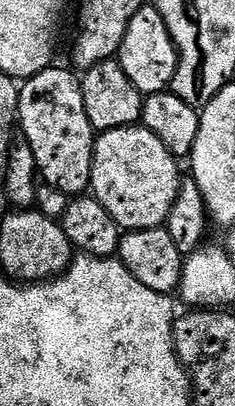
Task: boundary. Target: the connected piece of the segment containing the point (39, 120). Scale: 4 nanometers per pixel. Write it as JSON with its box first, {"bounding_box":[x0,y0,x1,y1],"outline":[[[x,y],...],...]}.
{"bounding_box":[18,65,98,196],"outline":[[[49,65],[19,87],[18,130],[34,152],[39,177],[67,196],[80,196],[92,180],[92,147],[98,134],[86,116],[81,79],[68,70]]]}

